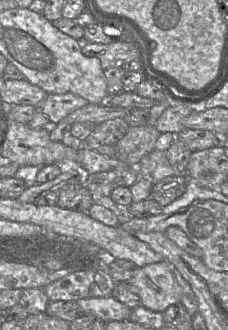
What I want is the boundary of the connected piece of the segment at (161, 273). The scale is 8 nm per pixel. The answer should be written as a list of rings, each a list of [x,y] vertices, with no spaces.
[[[164,259],[138,267],[126,284],[129,290],[139,296],[141,305],[154,312],[164,313],[170,305],[180,302],[181,299],[181,289],[175,279],[173,267]]]

